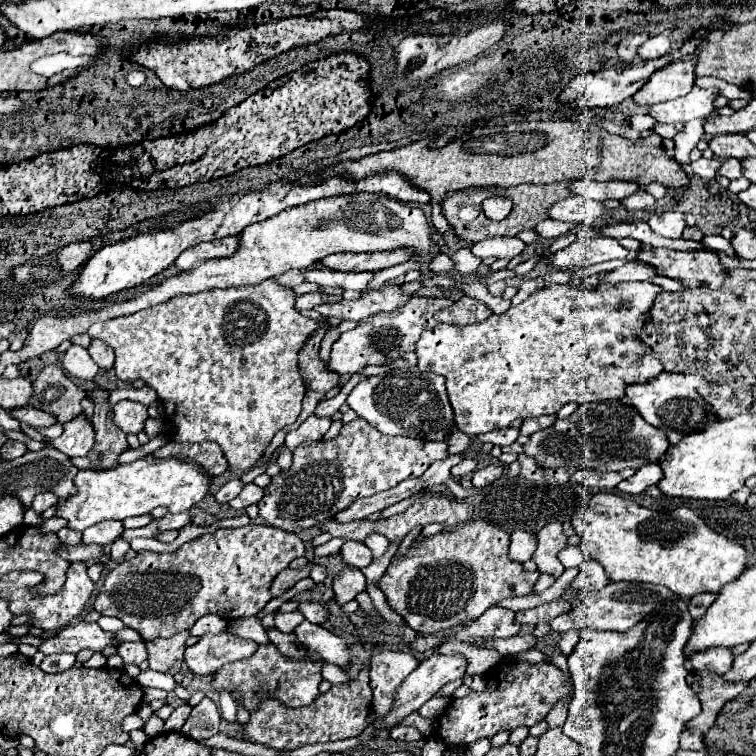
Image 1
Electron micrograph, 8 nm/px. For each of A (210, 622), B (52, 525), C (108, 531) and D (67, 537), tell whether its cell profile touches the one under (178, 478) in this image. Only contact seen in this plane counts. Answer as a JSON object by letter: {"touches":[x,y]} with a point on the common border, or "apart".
{"A":"apart","B":{"touches":[62,518]},"C":{"touches":[102,521]},"D":{"touches":[74,529]}}

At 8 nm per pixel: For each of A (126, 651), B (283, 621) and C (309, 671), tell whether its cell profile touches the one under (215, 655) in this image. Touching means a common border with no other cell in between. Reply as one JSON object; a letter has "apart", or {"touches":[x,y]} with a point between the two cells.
{"A":"apart","B":"apart","C":{"touches":[237,660]}}

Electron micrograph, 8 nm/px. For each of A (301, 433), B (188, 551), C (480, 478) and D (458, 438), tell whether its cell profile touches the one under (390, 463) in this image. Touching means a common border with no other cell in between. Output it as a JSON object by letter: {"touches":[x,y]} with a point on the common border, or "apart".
{"A":{"touches":[307,440]},"B":{"touches":[281,529]},"C":"apart","D":{"touches":[446,447]}}

